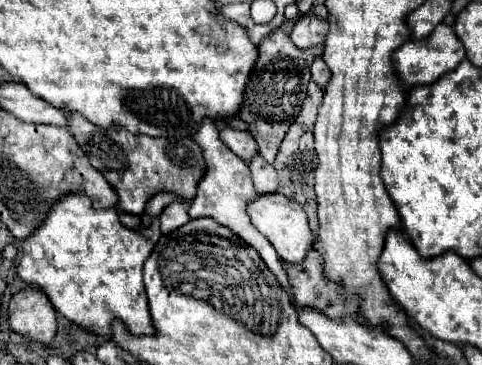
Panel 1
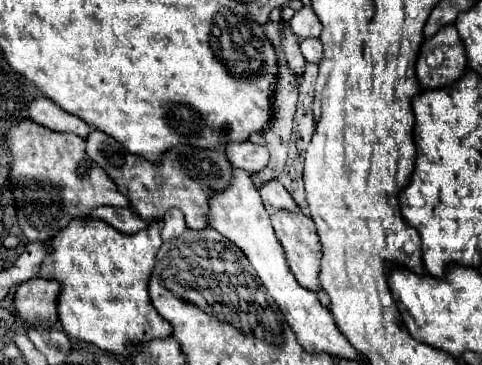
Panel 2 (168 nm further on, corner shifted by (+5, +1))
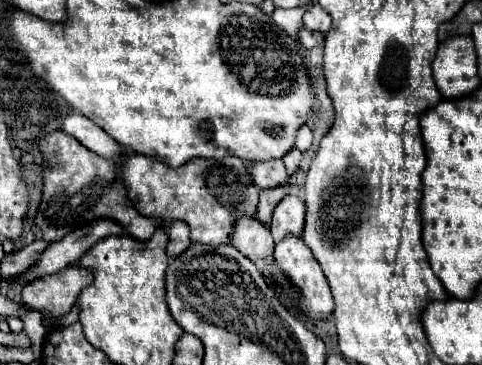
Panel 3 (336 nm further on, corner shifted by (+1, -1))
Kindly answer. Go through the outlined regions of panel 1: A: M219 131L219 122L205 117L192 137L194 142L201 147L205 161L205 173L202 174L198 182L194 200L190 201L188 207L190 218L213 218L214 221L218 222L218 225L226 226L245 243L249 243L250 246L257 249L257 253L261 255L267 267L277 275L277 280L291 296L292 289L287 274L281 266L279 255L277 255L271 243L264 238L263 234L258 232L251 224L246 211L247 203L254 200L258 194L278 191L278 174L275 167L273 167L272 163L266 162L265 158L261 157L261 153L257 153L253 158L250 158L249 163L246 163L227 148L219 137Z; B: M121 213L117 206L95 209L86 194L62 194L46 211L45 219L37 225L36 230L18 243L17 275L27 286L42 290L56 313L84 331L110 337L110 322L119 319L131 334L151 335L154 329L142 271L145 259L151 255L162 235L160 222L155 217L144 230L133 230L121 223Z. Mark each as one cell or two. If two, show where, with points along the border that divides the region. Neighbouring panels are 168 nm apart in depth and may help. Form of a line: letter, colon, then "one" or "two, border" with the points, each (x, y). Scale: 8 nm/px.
A: two, border (248, 163), (252, 186), (258, 193)
B: one

